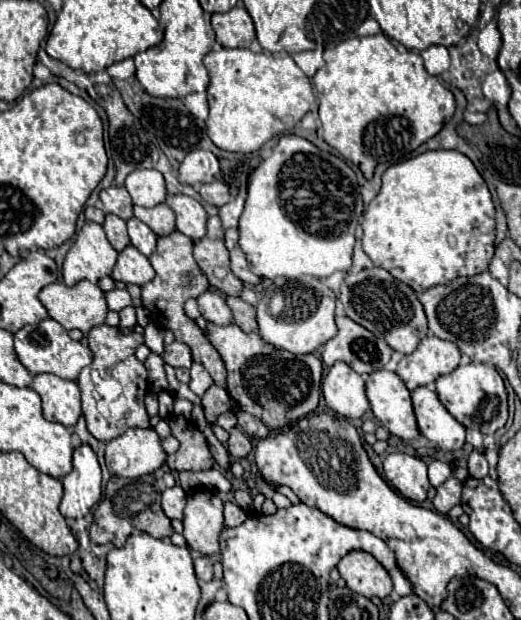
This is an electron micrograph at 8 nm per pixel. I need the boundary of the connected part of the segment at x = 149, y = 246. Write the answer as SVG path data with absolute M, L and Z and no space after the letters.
M132 217L132 219L128 221L128 235L130 235L132 245L134 245L140 253L144 253L144 255L154 253L158 237L156 237L156 233L154 233L146 223L142 223L140 219Z

